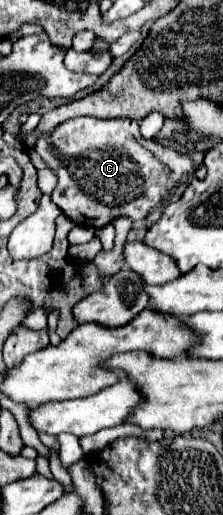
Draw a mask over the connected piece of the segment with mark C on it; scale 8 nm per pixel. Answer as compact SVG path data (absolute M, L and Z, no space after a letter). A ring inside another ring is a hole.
M75 117L57 125L53 133L39 137L35 153L45 161L45 165L57 175L57 187L51 193L53 203L77 225L87 225L87 229L101 229L117 217L129 217L141 221L147 217L149 209L159 205L173 185L193 169L187 155L163 147L153 139L143 139L139 133L139 121L99 121L95 117Z

